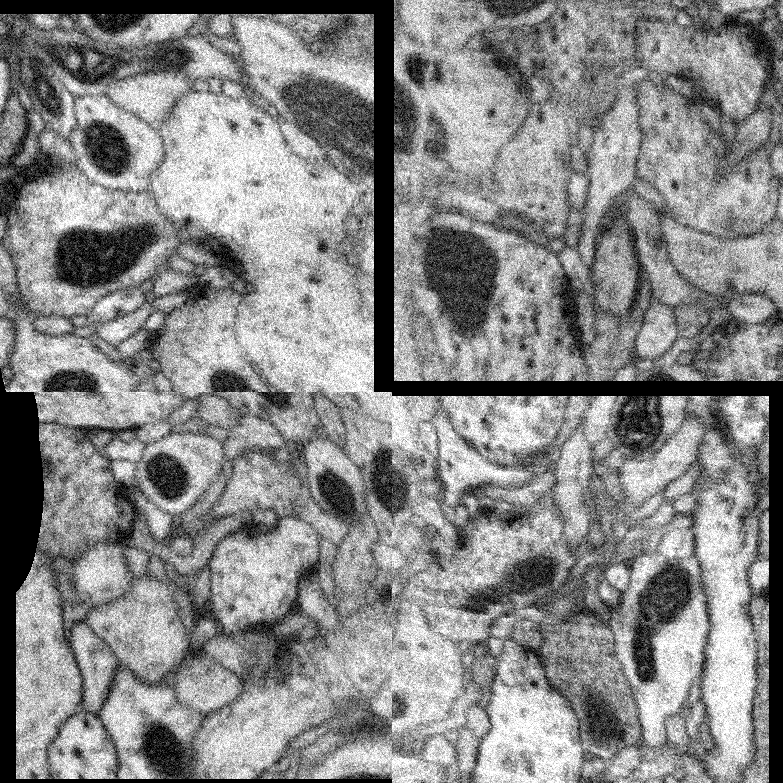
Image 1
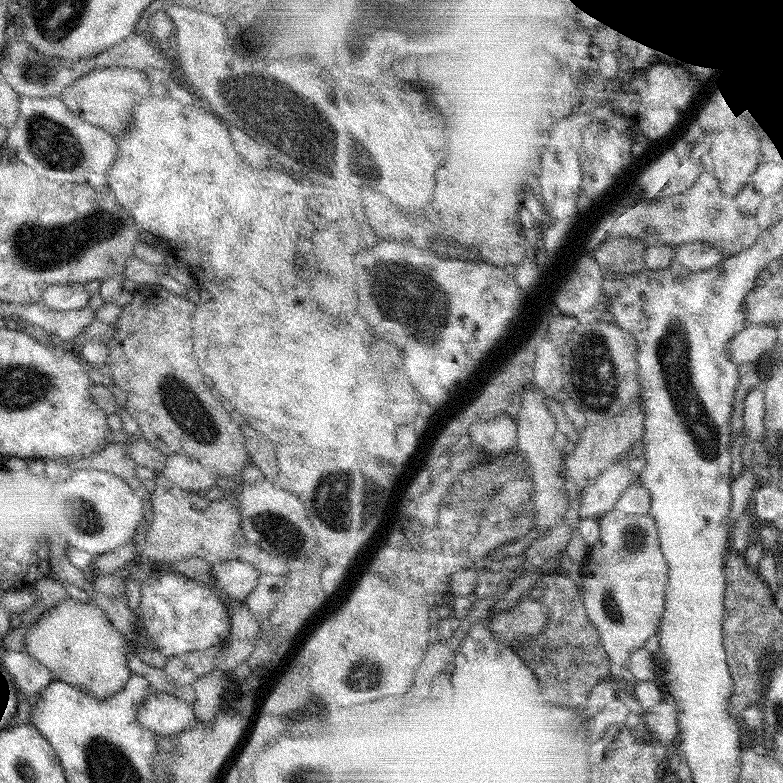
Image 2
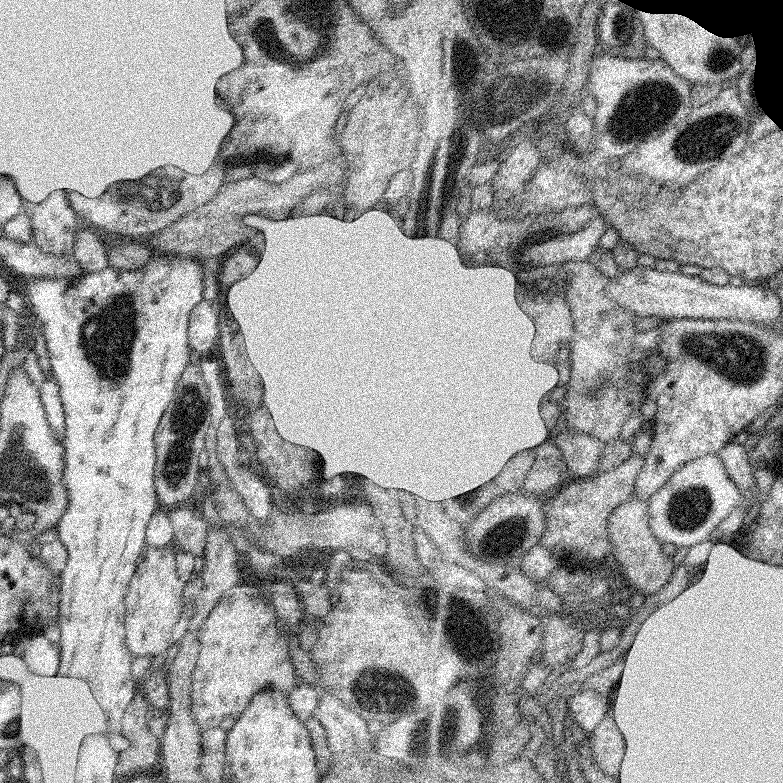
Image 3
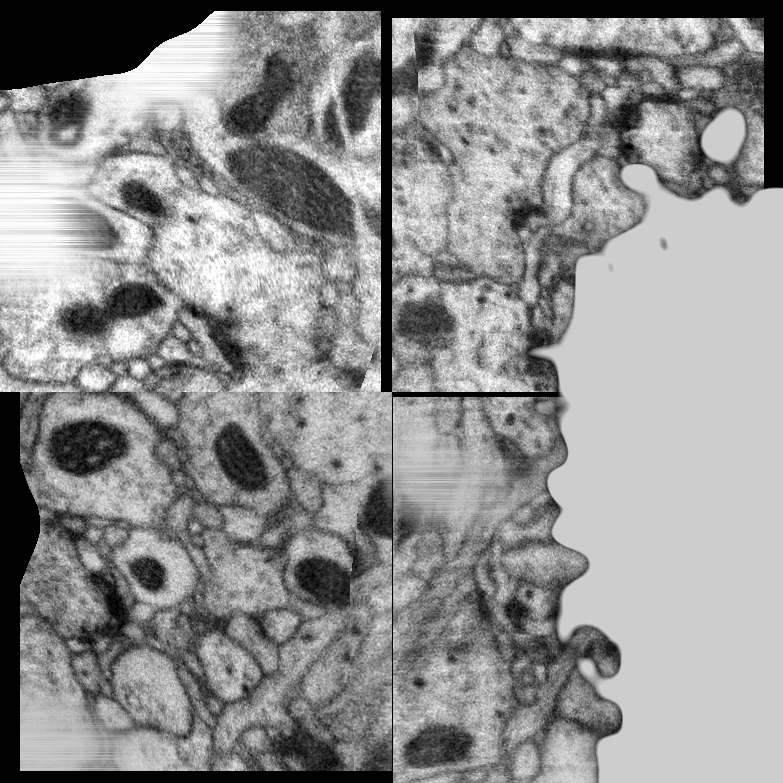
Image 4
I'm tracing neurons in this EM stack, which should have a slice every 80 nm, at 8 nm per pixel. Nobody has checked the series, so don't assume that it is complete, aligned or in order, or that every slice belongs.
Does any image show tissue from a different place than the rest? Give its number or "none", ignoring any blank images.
none

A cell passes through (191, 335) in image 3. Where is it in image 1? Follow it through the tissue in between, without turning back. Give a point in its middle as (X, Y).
(658, 334)

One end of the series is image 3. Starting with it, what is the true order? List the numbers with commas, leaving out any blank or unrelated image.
3, 4, 2, 1

